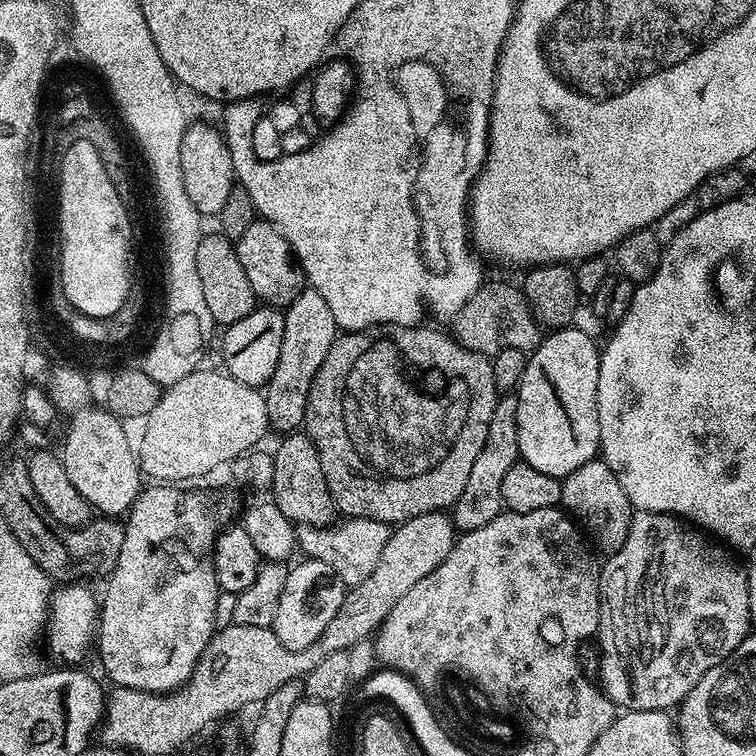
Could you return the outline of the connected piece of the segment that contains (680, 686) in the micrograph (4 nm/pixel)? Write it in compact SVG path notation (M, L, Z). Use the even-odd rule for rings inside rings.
M637 511L633 515L626 542L617 553L603 561L600 569L598 684L617 709L675 709L706 670L718 666L718 662L725 660L749 636L752 600L748 597L748 576L738 565L732 564L727 554L715 539L689 526L683 519L666 512Z

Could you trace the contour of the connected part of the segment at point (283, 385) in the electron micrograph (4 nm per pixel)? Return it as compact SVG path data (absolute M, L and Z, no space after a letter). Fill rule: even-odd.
M305 287L284 312L282 354L278 358L278 366L274 366L274 374L266 385L268 422L273 429L277 428L280 434L297 431L303 425L314 374L318 374L318 366L326 362L326 354L330 354L330 346L335 342L337 335L334 314L330 314L326 298L322 298L322 294L318 294L312 287Z

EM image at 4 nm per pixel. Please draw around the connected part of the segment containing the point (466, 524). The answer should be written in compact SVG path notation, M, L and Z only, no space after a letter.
M504 394L497 399L494 418L490 418L490 430L486 430L486 446L470 469L470 482L466 482L462 498L450 512L453 524L461 533L486 526L486 522L499 516L502 511L502 478L506 478L506 470L510 470L510 466L520 460L517 414L518 398L515 394Z

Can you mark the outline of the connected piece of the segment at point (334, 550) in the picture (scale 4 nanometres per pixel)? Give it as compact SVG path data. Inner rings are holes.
M354 516L341 519L327 528L315 528L313 524L300 524L296 528L296 543L299 551L309 560L326 562L330 570L345 586L360 584L378 566L378 558L382 558L382 546L386 546L390 533L389 525L382 521Z

